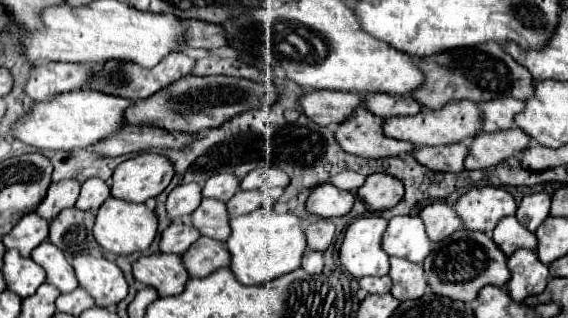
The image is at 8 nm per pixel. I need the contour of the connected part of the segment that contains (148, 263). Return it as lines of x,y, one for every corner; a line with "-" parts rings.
148,255
132,265
132,275
138,283
154,287
160,297
180,295
188,281
188,273
180,255

